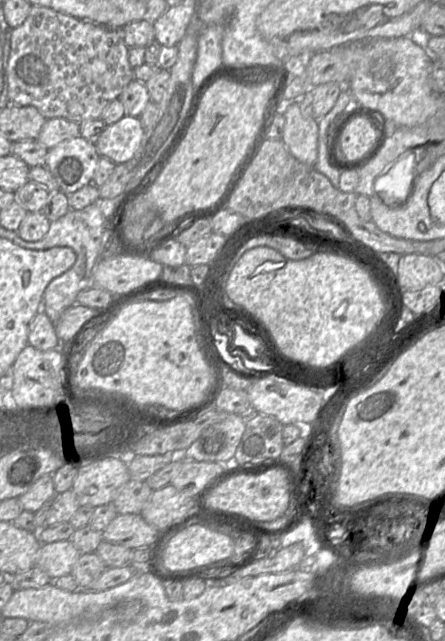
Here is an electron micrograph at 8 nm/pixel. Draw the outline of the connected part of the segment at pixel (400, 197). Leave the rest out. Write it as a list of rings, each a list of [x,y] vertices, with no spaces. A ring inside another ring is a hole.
[[[400,161],[375,179],[375,193],[387,206],[400,206],[410,188],[410,177]]]

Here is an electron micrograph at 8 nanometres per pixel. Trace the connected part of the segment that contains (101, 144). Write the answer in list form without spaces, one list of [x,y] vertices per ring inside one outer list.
[[[125,115],[119,121],[106,126],[95,143],[101,157],[113,163],[129,163],[135,155],[142,137],[144,127],[139,117]]]

